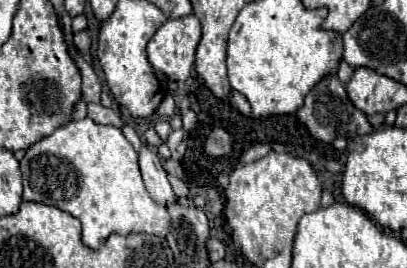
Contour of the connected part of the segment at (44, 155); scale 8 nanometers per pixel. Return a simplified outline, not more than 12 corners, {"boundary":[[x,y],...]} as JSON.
{"boundary":[[70,121],[26,149],[26,201],[110,233],[166,235],[132,143]]}

